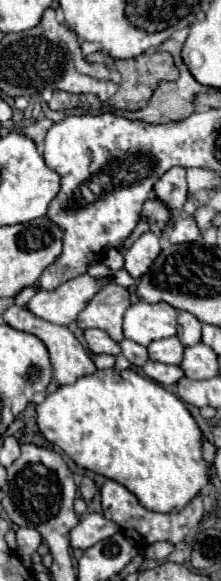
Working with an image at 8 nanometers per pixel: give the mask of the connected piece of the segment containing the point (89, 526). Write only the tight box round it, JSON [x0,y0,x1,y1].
[70,514,120,548]

